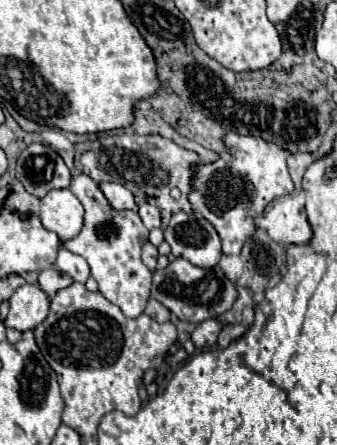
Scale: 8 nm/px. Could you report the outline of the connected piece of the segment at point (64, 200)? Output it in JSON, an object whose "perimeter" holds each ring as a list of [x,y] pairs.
{"perimeter":[[[68,188],[52,190],[42,198],[40,220],[46,230],[56,232],[64,242],[82,230],[84,208]]]}

